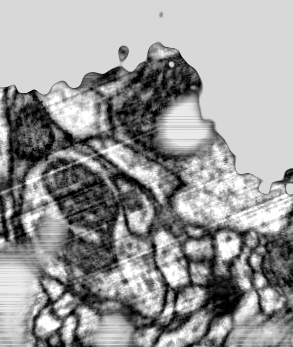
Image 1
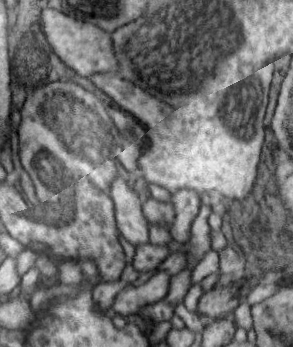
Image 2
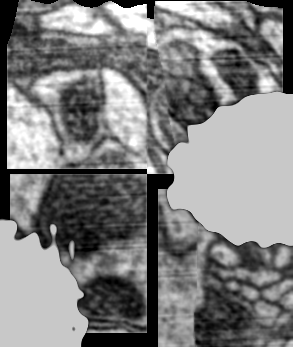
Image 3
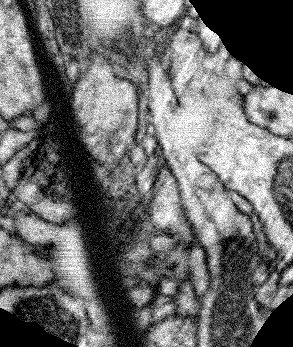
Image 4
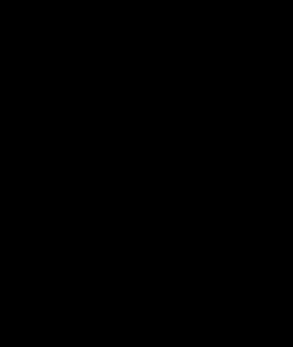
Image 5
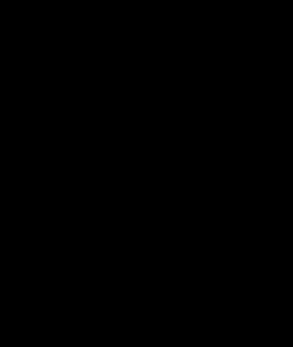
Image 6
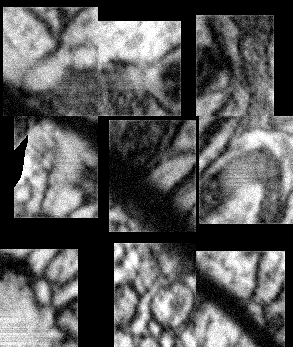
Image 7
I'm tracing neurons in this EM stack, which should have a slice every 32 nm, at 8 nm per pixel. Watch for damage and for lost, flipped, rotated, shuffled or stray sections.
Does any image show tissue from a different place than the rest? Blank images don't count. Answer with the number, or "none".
4

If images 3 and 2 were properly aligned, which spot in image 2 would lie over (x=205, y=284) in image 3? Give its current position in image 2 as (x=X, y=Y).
(x=218, y=196)

